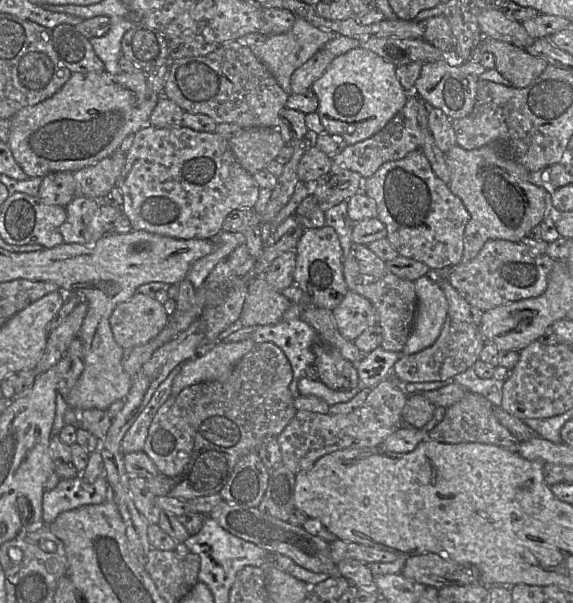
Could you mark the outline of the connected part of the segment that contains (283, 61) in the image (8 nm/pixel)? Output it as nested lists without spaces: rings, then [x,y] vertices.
[[[297,18],[294,25],[287,32],[268,35],[262,44],[251,46],[250,49],[267,67],[282,89],[290,95],[292,94],[291,76],[294,71],[323,49],[325,44],[336,36],[340,36],[340,34],[336,34],[332,30],[320,29],[303,18]]]

